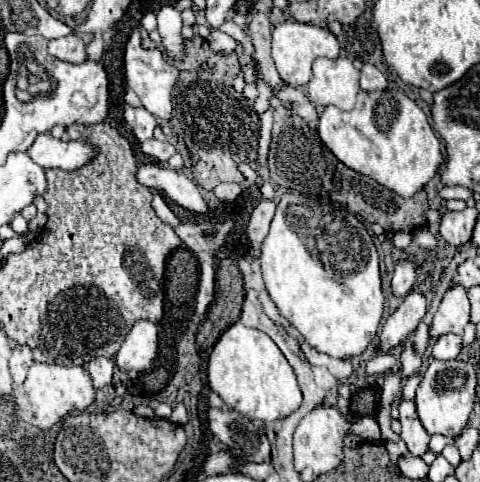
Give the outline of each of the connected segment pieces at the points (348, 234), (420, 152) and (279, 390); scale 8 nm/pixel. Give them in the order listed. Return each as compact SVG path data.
M284 193L270 223L270 233L260 247L258 261L266 291L276 303L278 313L298 329L310 347L338 359L362 355L366 351L382 319L384 295L380 285L378 253L372 237L362 221L348 213L346 207L338 203L322 205L320 201L312 201L300 193Z
M396 89L372 93L360 91L352 111L342 111L334 105L324 107L318 119L318 135L346 167L372 177L402 197L412 197L422 189L442 163L440 141L424 111L408 95Z
M234 323L230 329L226 329L222 337L218 339L218 343L214 345L210 359L208 359L208 385L216 395L222 397L222 401L228 407L236 409L248 419L260 419L264 423L288 417L302 403L302 393L296 383L296 375L290 363L286 361L286 357L282 355L282 351L278 349L278 345L264 331L244 327L242 323Z

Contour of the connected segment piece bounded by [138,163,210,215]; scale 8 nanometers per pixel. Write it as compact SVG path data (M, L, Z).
M154 163L140 165L138 183L166 193L172 201L176 201L188 211L202 213L202 215L210 213L200 187L192 179L188 179L184 173L174 171L166 165L154 165Z

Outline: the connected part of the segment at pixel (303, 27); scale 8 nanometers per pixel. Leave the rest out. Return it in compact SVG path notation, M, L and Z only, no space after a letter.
M284 21L278 23L272 31L272 59L276 63L276 69L280 73L280 77L292 85L292 87L302 87L312 79L312 61L316 57L328 57L328 59L336 59L340 53L340 45L336 41L336 37L318 25L306 25L306 23L298 23L298 21Z

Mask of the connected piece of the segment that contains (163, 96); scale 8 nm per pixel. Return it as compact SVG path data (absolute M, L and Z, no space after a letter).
M138 27L130 33L130 37L126 41L126 49L124 49L124 75L126 75L128 87L132 87L136 91L136 95L140 97L144 109L148 109L152 115L168 121L170 119L170 111L172 111L170 109L170 91L176 85L178 71L176 71L176 67L172 63L168 63L164 59L162 53L144 49L140 45Z

